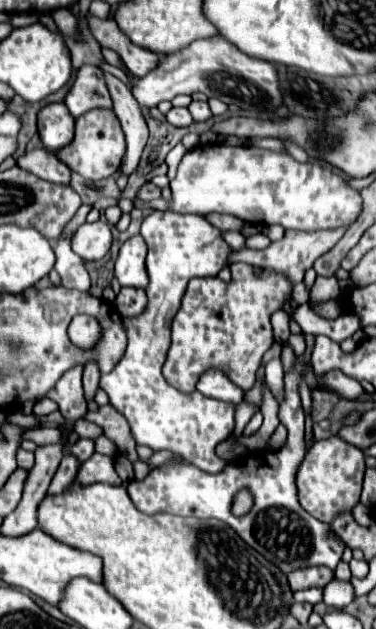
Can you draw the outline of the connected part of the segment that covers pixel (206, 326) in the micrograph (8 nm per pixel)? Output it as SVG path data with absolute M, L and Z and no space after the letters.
M232 264L232 282L216 278L194 278L182 298L182 306L172 322L172 346L164 364L164 378L170 386L182 392L194 392L202 372L222 368L242 390L250 390L256 382L256 372L274 336L270 314L282 308L282 302L292 292L292 284L270 270L262 276L254 274L250 264Z

